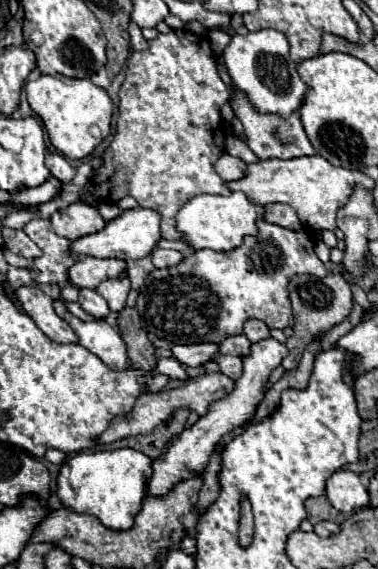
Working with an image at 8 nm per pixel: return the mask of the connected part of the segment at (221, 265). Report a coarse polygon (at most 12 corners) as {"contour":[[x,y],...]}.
{"contour":[[264,218],[228,252],[152,270],[136,310],[172,344],[294,326],[288,282],[326,276],[310,228]]}

